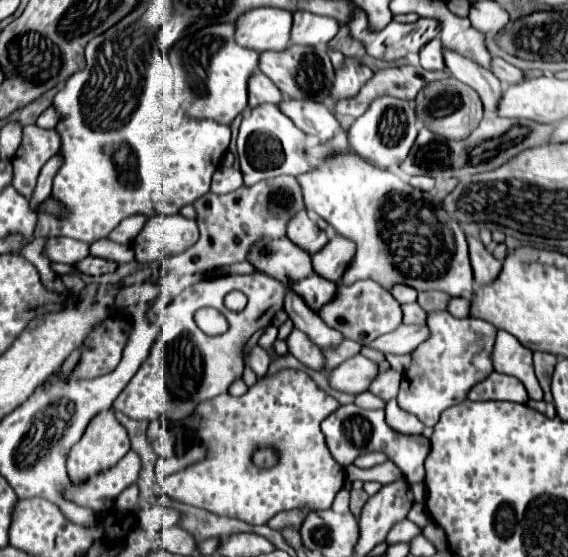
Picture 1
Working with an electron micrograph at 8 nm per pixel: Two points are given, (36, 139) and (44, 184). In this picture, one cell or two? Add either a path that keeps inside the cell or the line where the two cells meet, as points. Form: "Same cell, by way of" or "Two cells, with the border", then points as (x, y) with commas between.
Two cells, with the border (29, 199), (32, 199), (33, 191), (36, 189), (37, 179), (40, 175), (40, 170), (57, 153), (59, 153)

